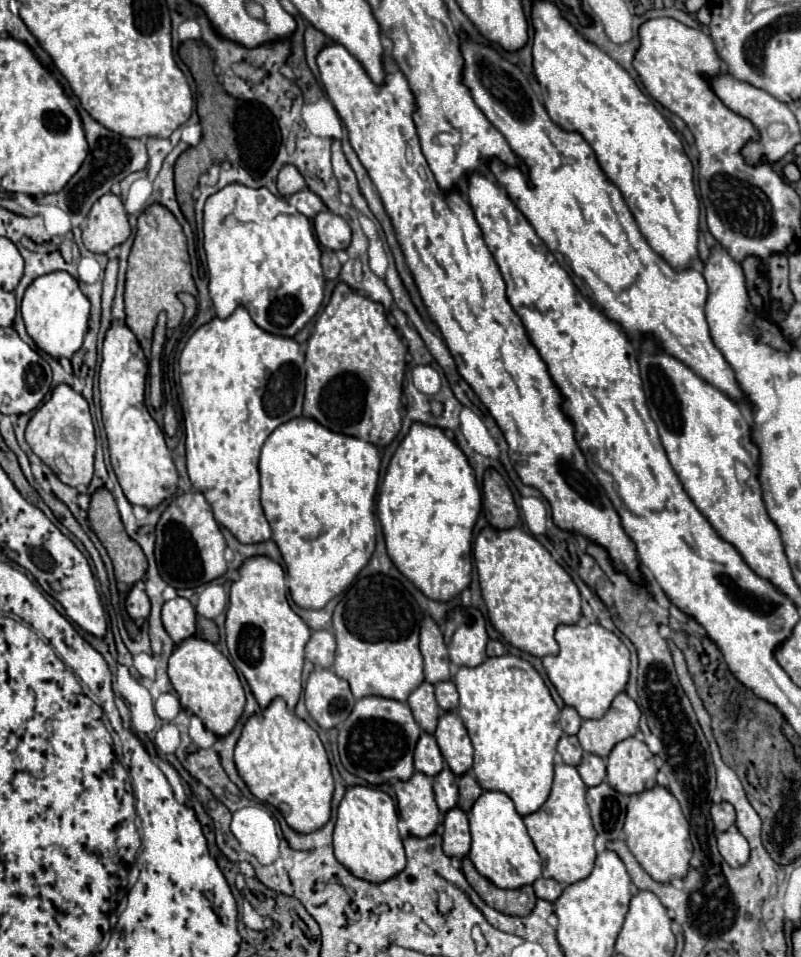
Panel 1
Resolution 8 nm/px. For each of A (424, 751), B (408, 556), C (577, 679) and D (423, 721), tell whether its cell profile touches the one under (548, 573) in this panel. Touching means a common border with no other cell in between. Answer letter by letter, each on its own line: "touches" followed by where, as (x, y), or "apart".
A: apart
B: touches (472, 552)
C: touches (555, 638)
D: apart

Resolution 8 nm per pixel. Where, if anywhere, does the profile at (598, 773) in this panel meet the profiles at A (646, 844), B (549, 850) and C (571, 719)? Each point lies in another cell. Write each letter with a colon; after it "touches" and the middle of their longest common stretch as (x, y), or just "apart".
A: apart
B: touches (581, 777)
C: apart

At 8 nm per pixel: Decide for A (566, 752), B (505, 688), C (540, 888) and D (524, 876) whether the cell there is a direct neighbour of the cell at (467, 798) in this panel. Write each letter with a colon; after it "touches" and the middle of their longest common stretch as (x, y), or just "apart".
A: apart
B: touches (476, 780)
C: apart
D: touches (475, 801)

